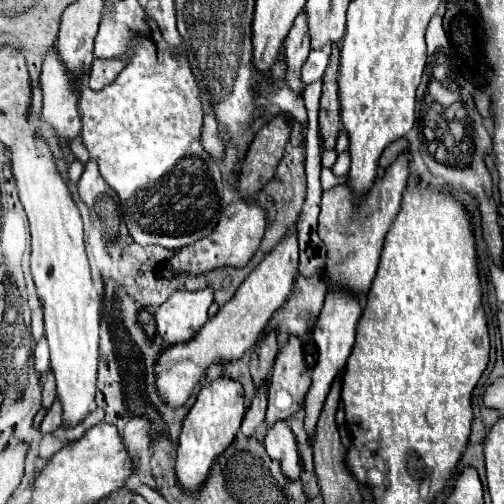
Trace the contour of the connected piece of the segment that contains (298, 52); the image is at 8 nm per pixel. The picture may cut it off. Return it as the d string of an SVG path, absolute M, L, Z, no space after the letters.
M300 10L296 16L284 44L284 54L286 54L286 64L288 64L288 76L286 84L302 96L304 84L300 82L300 68L306 62L306 56L310 52L310 32L308 32L308 18L306 10Z

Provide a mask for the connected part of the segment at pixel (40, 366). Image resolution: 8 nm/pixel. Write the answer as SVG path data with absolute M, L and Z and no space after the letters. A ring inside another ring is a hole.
M42 336L34 348L34 362L36 362L36 372L40 376L46 376L48 368L50 368L50 356L48 356L48 342L46 336Z

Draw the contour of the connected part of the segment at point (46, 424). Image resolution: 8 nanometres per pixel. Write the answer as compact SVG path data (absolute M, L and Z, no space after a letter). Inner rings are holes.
M54 400L54 404L50 406L48 414L44 416L44 420L40 424L40 430L42 430L42 434L48 434L48 432L54 432L60 424L62 424L62 404L58 400Z

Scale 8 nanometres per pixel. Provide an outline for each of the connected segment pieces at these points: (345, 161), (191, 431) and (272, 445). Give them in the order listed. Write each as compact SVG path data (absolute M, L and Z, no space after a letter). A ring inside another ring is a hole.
M345 152L338 155L337 160L331 170L336 176L343 176L348 173L350 164L350 155L348 152Z
M218 376L216 380L212 380L208 386L204 386L198 392L194 406L190 408L188 416L184 418L182 434L178 440L178 456L176 456L178 482L188 492L198 490L202 480L206 480L214 460L218 458L218 452L222 452L222 448L230 446L230 440L234 440L234 436L240 430L244 412L246 412L244 388L238 380L234 380L230 376Z
M278 420L266 430L264 444L266 444L268 454L274 460L282 462L282 470L286 472L286 476L290 480L300 478L302 468L300 468L300 458L298 458L298 444L296 444L296 436L288 428L286 420Z

